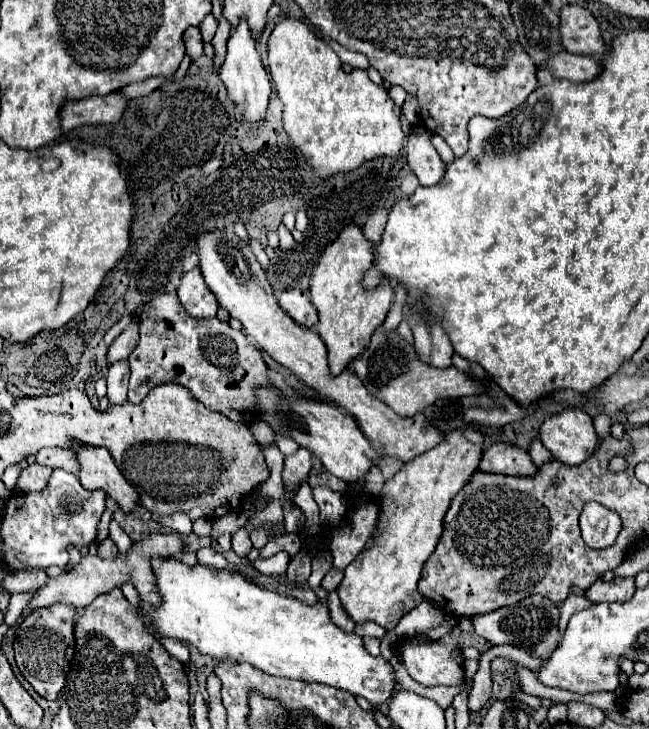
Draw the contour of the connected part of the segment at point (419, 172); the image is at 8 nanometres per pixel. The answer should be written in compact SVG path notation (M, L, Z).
M422 126L416 128L416 132L412 132L408 136L406 142L406 156L408 156L408 164L412 168L412 172L418 176L422 186L434 186L442 180L444 174L444 160L440 158L440 154L436 152L436 148L430 142L430 132Z

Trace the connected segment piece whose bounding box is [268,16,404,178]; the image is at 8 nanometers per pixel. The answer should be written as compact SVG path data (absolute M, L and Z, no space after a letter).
M286 16L276 22L268 38L268 68L278 96L284 104L284 130L302 150L308 164L316 170L318 176L326 178L336 172L354 170L362 162L376 156L396 156L400 152L404 144L404 132L400 118L394 112L394 100L390 98L388 90L374 84L364 70L352 68L352 72L346 72L328 42L318 38L302 18Z

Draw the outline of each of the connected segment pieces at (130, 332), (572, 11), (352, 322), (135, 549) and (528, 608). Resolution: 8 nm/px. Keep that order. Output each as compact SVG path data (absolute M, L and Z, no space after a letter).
M134 320L134 322L108 346L108 356L106 356L108 366L114 364L114 362L118 362L118 360L126 360L126 358L132 354L132 350L136 348L136 344L138 344L138 320Z
M564 6L560 10L560 40L564 50L572 54L604 54L606 46L600 38L596 18L584 6Z
M348 224L344 232L324 250L324 256L320 256L316 270L310 278L310 300L316 306L320 314L320 324L316 326L316 332L324 340L328 348L328 364L330 372L336 376L340 374L350 360L362 354L362 350L368 346L372 332L384 322L388 308L392 304L394 288L388 278L380 278L380 284L372 290L364 288L364 272L372 268L374 264L374 246L364 236L356 224Z
M152 534L146 540L140 540L132 546L128 558L116 558L116 560L104 560L96 554L84 554L82 560L68 572L62 572L58 576L50 576L46 580L44 586L36 588L30 592L30 608L46 608L52 604L72 604L76 608L84 608L88 606L96 596L110 592L116 584L124 584L126 580L132 578L138 594L142 600L156 604L160 602L160 596L156 594L156 586L154 586L154 576L150 570L150 558L152 556L176 556L178 552L182 552L182 540L174 534Z
M540 594L528 596L528 598L520 600L518 604L512 604L512 606L488 612L488 614L472 616L474 630L480 638L492 642L494 646L512 644L512 646L524 648L528 654L542 658L542 660L546 660L550 656L550 652L556 650L558 642L562 640L560 630L558 630L558 620L560 620L558 606Z

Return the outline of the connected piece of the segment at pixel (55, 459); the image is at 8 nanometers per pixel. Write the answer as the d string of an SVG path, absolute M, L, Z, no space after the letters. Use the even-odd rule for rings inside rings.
M42 448L38 454L36 454L36 462L44 464L44 466L50 466L50 468L62 468L66 472L72 472L76 474L78 470L78 462L74 458L74 452L68 450L68 448Z

